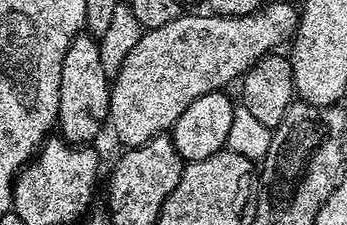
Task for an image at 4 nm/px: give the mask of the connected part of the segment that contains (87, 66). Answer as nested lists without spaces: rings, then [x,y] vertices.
[[[79,33],[64,53],[64,69],[60,69],[60,105],[57,130],[61,138],[75,145],[90,145],[107,126],[110,118],[111,76],[104,73],[100,61],[98,39],[89,33]]]

